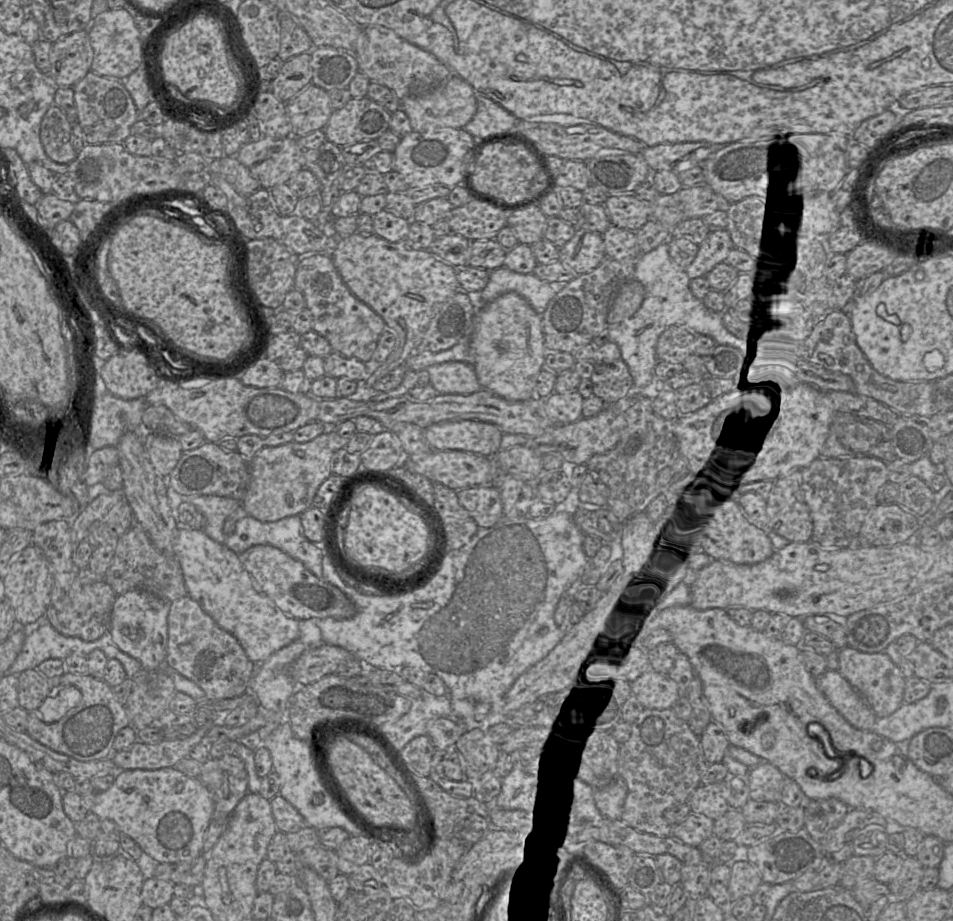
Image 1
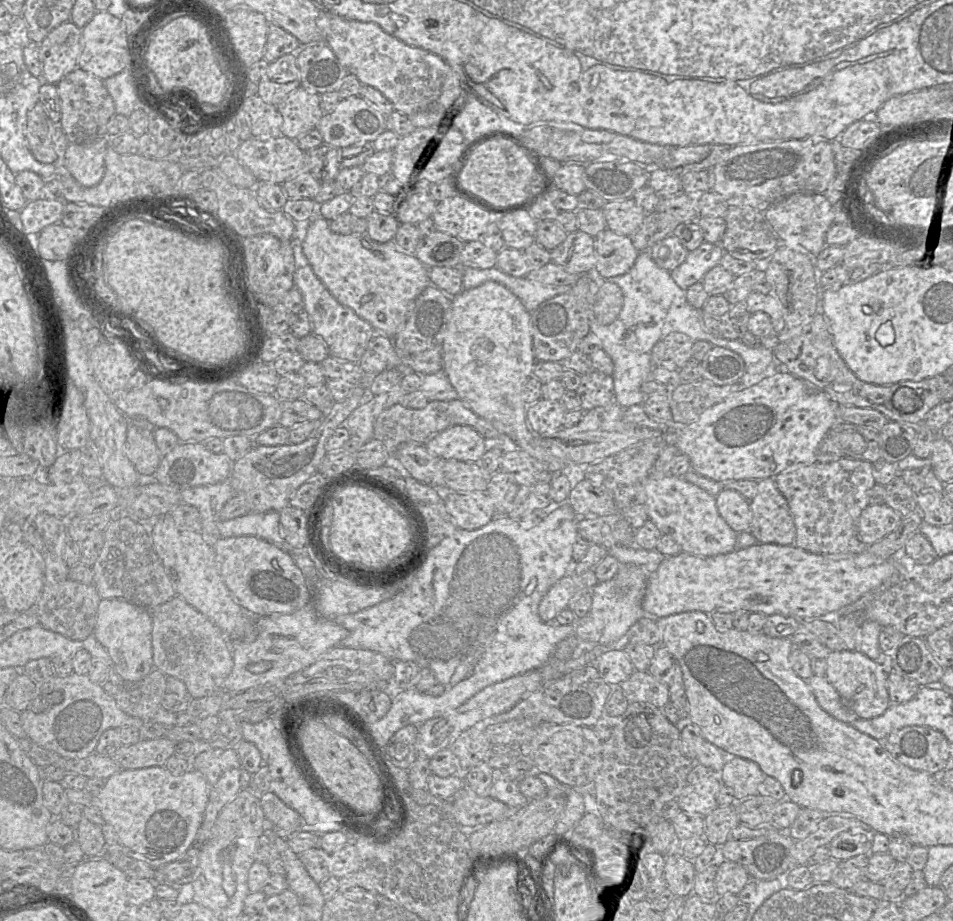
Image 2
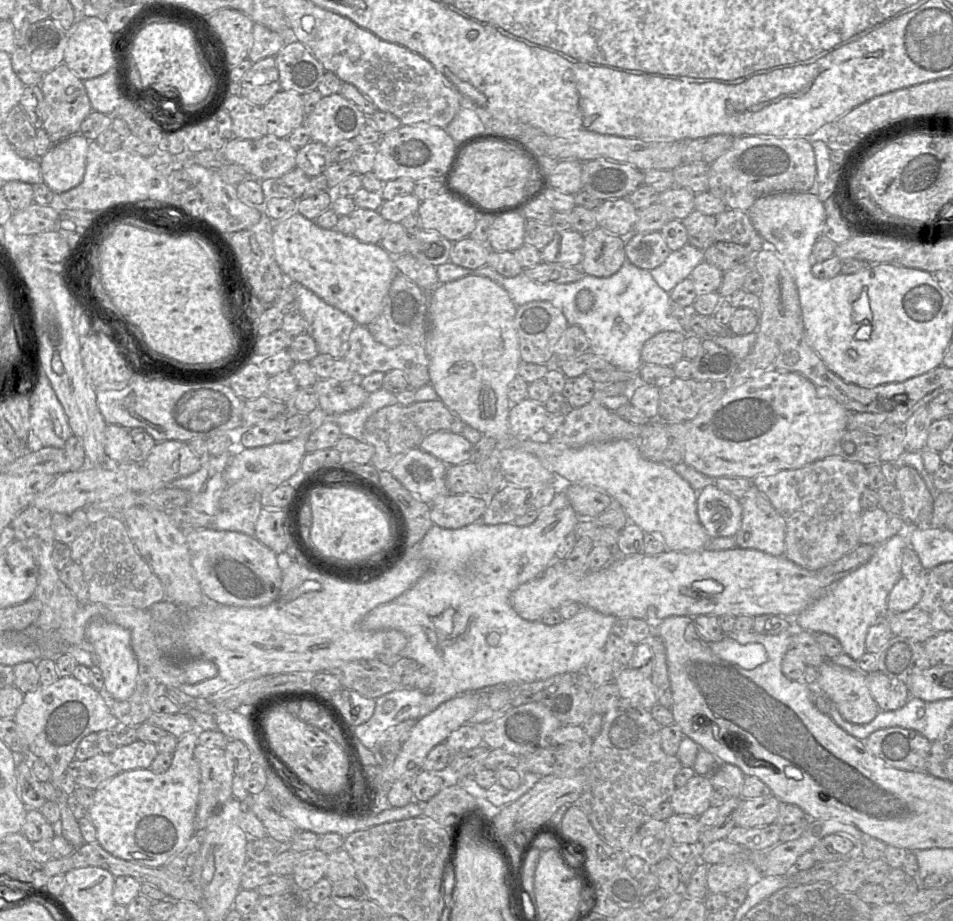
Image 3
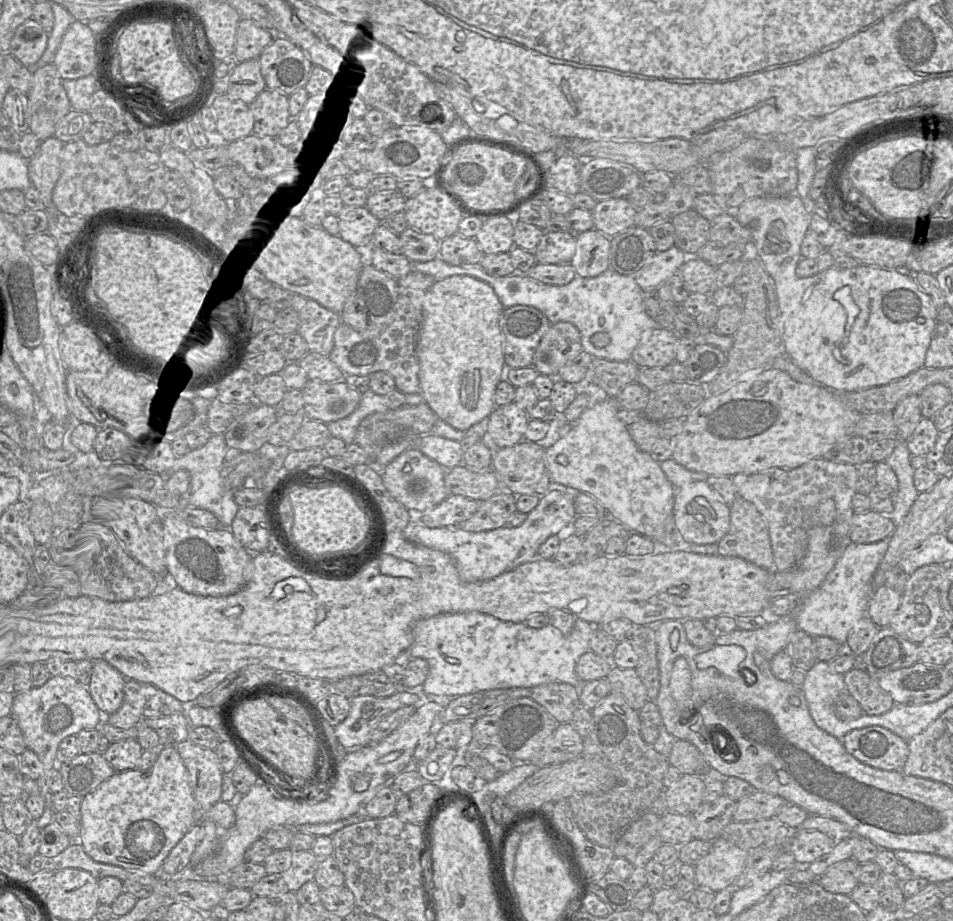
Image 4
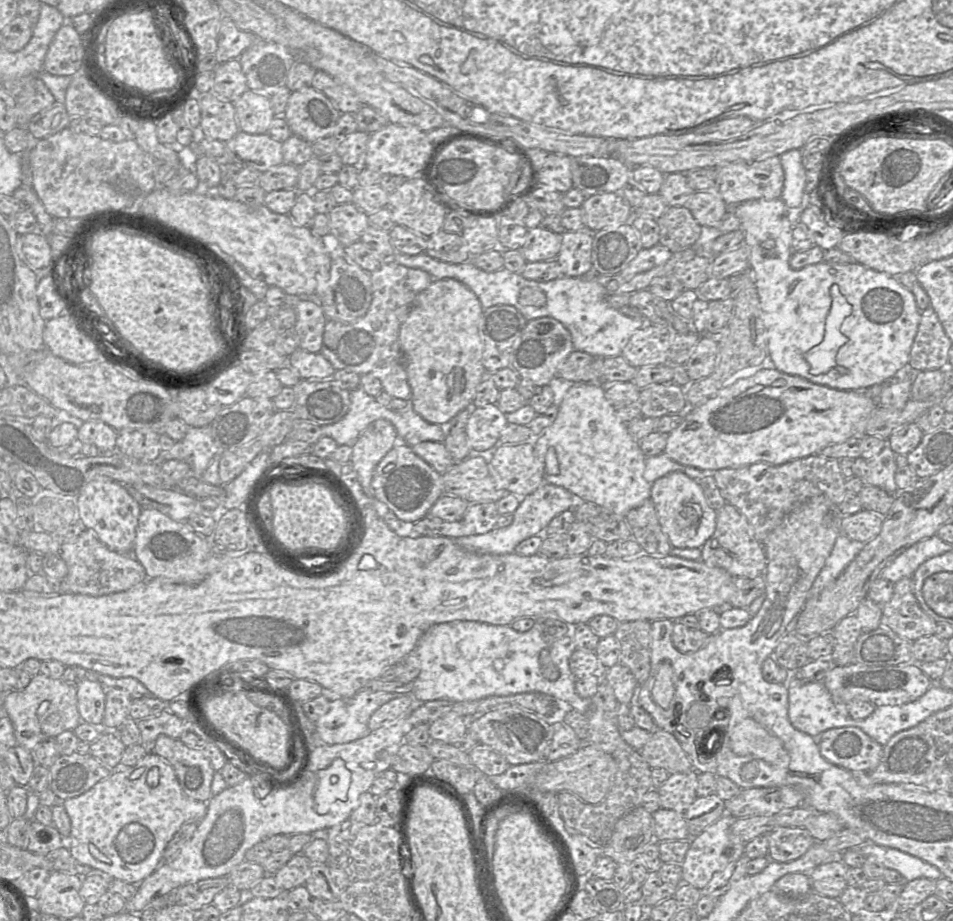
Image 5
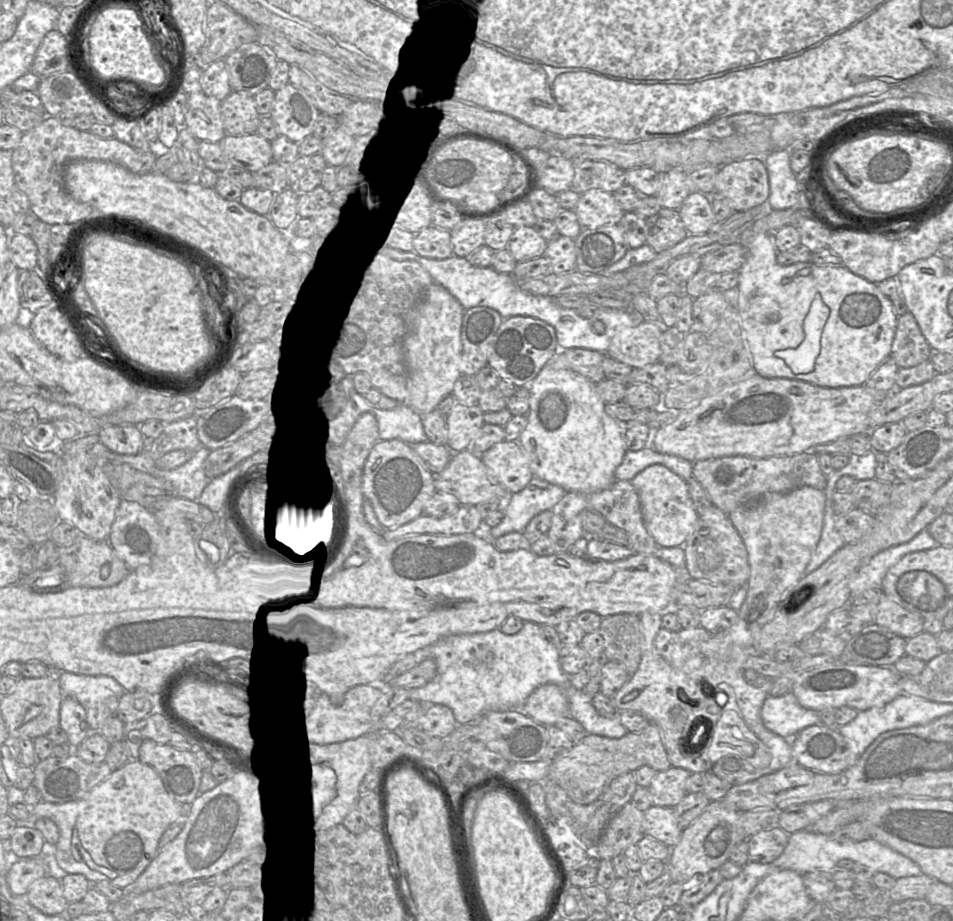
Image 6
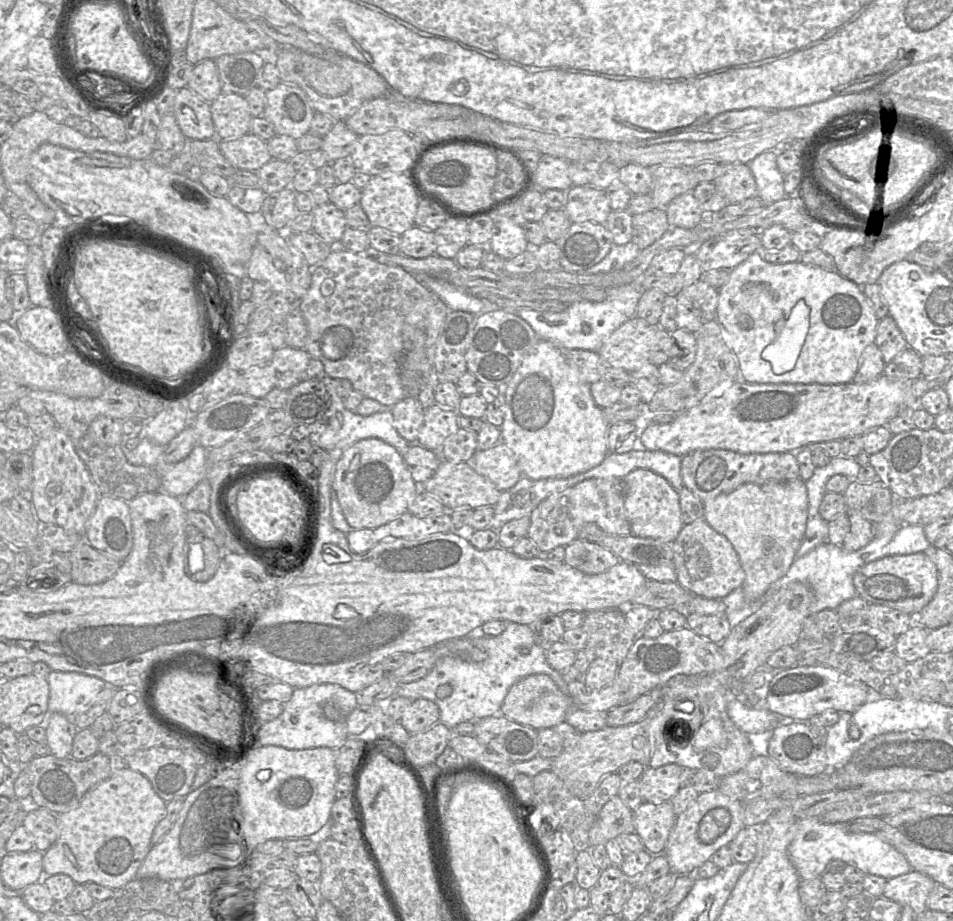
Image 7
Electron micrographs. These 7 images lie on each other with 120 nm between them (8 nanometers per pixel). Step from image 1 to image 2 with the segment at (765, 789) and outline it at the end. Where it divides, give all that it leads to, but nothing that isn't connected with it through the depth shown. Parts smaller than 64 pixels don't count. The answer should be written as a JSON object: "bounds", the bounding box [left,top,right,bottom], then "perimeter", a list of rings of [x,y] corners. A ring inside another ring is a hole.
{"bounds":[719,757,767,802],"perimeter":[[[735,757],[719,773],[721,783],[733,790],[735,802],[756,796],[758,785],[767,777],[753,761]]]}

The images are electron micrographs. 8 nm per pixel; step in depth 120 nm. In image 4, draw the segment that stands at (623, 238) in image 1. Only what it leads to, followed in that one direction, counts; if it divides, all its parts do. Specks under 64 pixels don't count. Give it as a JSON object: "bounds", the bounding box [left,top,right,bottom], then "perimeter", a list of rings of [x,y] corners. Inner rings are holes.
{"bounds":[570,228,611,277],"perimeter":[[[595,228],[575,234],[576,248],[570,264],[577,276],[594,277],[608,270],[611,237]]]}

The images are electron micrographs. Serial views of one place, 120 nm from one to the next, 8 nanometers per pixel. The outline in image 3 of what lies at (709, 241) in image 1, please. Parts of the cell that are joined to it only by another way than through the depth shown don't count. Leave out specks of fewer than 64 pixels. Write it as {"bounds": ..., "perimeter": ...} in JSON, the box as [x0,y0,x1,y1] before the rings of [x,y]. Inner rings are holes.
{"bounds":[650,244,704,292],"perimeter":[[[690,244],[672,251],[666,260],[650,272],[657,284],[670,292],[679,282],[689,278],[693,269],[704,261],[704,251]]]}

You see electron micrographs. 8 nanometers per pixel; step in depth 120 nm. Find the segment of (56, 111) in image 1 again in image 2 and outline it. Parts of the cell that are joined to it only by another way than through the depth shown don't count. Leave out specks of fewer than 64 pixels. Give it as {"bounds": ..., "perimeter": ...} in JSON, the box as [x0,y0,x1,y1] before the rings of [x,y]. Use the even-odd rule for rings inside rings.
{"bounds":[26,101,69,163],"perimeter":[[[38,101],[27,114],[26,138],[32,155],[41,163],[61,162],[69,141],[60,122],[53,122]]]}

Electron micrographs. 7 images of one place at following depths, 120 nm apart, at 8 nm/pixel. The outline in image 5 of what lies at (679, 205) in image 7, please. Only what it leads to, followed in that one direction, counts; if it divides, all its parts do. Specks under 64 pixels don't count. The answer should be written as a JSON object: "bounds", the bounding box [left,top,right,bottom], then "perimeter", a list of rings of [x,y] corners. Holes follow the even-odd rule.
{"bounds":[687,191,727,231],"perimeter":[[[697,191],[690,198],[687,207],[706,231],[717,229],[726,212],[727,204],[716,191]]]}

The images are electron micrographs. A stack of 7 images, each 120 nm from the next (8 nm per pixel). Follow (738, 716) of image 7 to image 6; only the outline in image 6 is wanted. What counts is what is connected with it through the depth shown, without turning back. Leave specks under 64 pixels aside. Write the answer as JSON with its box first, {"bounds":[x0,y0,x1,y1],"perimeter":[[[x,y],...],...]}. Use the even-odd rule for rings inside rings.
{"bounds":[761,693,820,740],"perimeter":[[[792,693],[768,696],[761,716],[768,730],[788,740],[801,730],[820,724],[819,712],[802,707]]]}

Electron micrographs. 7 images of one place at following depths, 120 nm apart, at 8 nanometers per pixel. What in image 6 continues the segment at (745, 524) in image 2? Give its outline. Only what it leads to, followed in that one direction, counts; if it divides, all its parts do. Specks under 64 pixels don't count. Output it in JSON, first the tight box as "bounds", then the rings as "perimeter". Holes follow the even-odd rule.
{"bounds":[630,464,699,548],"perimeter":[[[654,464],[639,472],[630,482],[639,495],[646,529],[657,545],[683,548],[699,518],[686,481],[667,467]]]}

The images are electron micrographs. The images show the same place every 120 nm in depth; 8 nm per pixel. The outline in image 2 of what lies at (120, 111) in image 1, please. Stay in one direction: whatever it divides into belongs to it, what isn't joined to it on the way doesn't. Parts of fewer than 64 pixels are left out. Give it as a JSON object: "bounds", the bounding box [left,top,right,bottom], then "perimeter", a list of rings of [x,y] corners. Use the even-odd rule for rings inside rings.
{"bounds":[56,67,116,144],"perimeter":[[[77,67],[62,78],[56,87],[60,98],[60,123],[69,144],[107,138],[106,124],[116,112],[113,99],[103,81]]]}

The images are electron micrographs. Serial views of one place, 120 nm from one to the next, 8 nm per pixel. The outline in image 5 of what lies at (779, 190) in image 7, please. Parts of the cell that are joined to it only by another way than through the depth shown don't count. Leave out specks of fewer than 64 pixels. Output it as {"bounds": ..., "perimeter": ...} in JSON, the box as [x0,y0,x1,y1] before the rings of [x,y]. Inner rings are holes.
{"bounds":[780,149,806,211],"perimeter":[[[793,149],[780,156],[784,170],[781,199],[791,211],[800,211],[806,204],[806,169],[801,160],[801,150]]]}

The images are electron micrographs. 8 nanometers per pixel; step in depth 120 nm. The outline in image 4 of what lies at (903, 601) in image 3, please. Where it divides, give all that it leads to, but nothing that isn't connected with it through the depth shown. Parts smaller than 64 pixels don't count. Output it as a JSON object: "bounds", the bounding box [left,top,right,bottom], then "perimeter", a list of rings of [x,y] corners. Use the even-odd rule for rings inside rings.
{"bounds":[866,586,902,628],"perimeter":[[[881,586],[875,589],[868,601],[866,615],[879,628],[889,625],[901,603],[902,594]]]}

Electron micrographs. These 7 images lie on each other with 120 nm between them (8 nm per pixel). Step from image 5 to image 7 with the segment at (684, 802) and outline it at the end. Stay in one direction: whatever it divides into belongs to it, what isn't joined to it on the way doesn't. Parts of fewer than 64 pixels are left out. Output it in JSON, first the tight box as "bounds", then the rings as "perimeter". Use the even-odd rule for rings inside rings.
{"bounds":[638,764,683,802],"perimeter":[[[667,764],[657,768],[646,767],[638,779],[643,800],[670,802],[682,787],[680,775],[683,768],[677,764]]]}

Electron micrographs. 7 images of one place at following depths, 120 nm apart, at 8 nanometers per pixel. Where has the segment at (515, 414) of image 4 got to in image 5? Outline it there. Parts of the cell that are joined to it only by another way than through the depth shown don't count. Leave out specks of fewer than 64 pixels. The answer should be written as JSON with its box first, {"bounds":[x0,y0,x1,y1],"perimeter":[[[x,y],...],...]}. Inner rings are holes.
{"bounds":[465,404,507,453],"perimeter":[[[496,404],[472,407],[465,431],[473,453],[490,453],[507,424],[506,414]]]}

